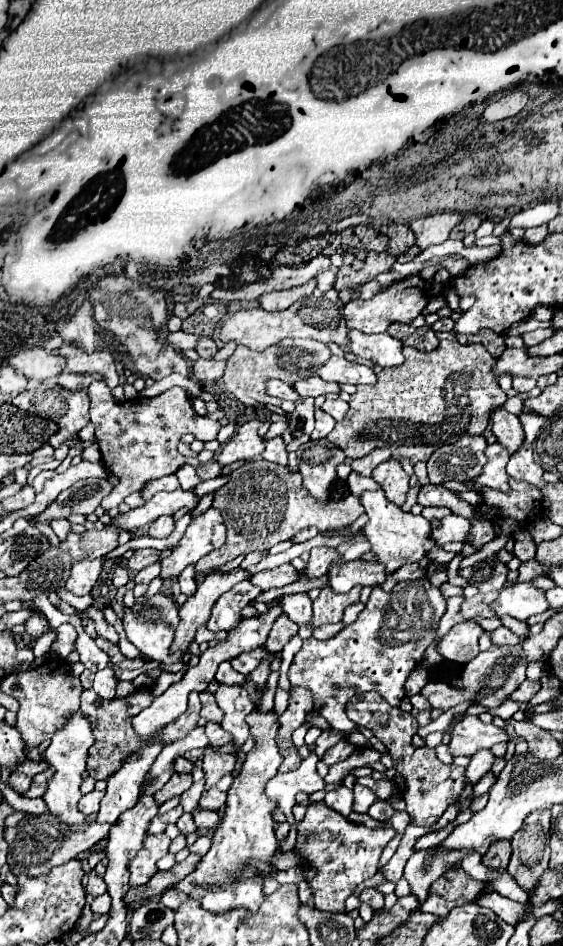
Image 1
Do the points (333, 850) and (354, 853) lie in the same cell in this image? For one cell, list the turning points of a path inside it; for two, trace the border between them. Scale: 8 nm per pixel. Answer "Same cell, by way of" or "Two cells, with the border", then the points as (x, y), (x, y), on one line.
Same cell, by way of (343, 855)

